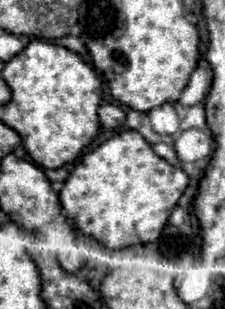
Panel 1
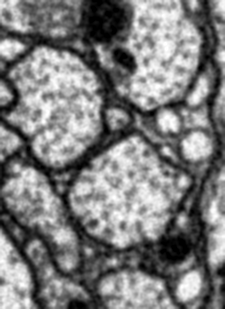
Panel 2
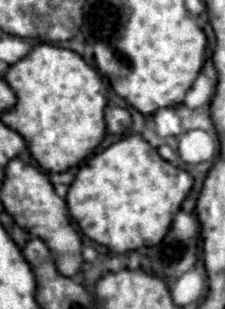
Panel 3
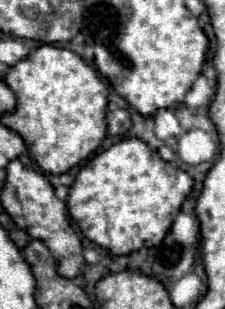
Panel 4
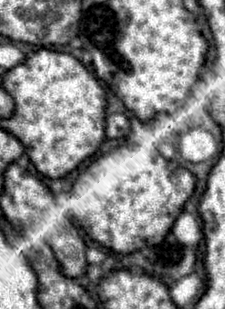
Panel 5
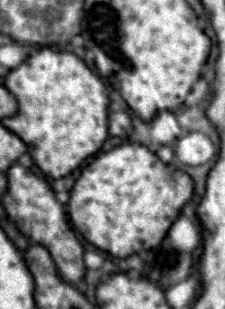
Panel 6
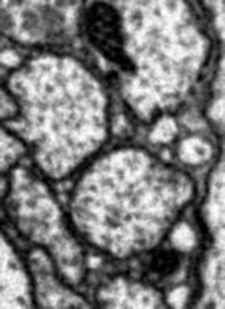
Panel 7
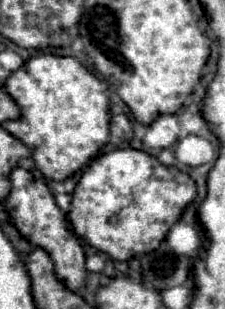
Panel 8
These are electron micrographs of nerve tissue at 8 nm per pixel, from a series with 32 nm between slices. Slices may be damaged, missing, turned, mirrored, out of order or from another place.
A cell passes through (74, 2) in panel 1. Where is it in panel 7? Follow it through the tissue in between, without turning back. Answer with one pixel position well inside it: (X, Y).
(36, 8)

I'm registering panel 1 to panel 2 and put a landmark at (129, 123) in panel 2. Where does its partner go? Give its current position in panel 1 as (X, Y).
(125, 122)

